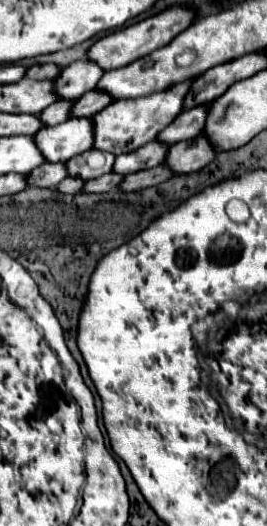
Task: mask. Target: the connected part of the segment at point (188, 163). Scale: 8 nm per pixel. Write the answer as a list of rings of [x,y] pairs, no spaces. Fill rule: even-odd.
[[[204,135],[190,139],[190,141],[180,141],[176,145],[168,147],[168,153],[164,157],[164,165],[172,169],[174,175],[182,173],[192,173],[204,169],[210,161],[214,159],[214,151]]]

